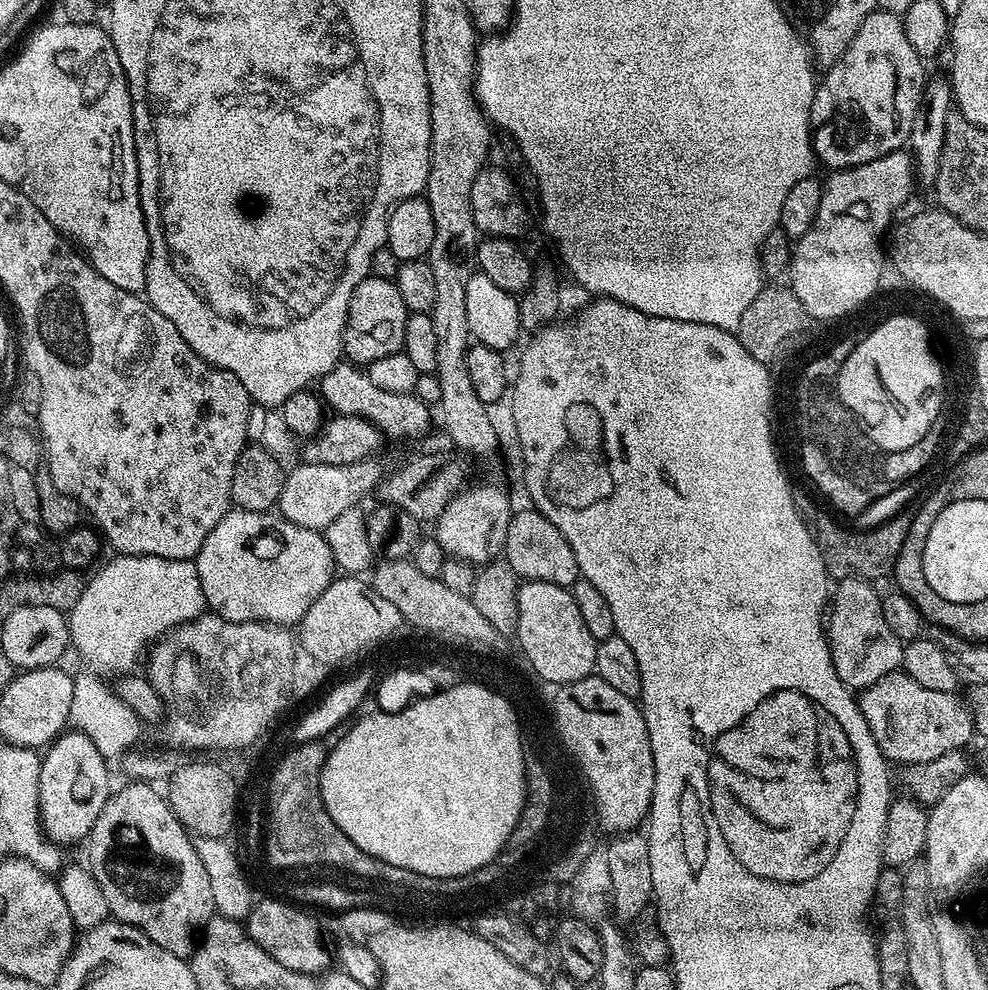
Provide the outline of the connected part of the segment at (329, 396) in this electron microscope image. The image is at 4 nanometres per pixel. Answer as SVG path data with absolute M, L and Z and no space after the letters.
M351 362L335 364L318 381L318 396L333 413L342 416L361 416L385 437L388 436L424 436L428 427L434 424L434 412L429 405L423 404L415 394L389 394L378 390L370 382L367 371L361 370Z

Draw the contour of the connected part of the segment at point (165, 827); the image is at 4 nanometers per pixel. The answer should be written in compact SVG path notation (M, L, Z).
M128 782L125 788L120 788L109 795L108 801L102 806L102 814L98 814L98 820L94 822L94 826L90 830L86 847L88 847L87 867L92 869L94 878L98 878L98 886L102 886L102 894L106 894L106 902L108 903L108 911L119 923L132 924L138 930L142 930L142 934L146 934L157 944L162 946L162 950L170 950L170 954L191 957L197 943L197 933L203 929L204 925L212 919L216 912L214 906L214 894L210 894L210 878L206 874L206 866L202 866L202 858L198 858L198 852L193 839L188 838L189 833L186 831L185 825L179 816L174 815L172 807L168 804L167 799L163 795L160 796L155 792L153 785L148 782Z

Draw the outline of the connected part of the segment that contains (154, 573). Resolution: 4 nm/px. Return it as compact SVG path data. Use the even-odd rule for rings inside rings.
M125 556L115 557L117 560L109 562L105 568L100 568L92 576L92 581L87 581L82 590L82 598L67 613L68 634L71 647L76 648L78 655L84 659L84 664L92 672L84 672L75 677L73 697L70 703L68 724L79 735L87 736L90 742L98 748L105 761L112 762L124 755L129 748L137 747L142 721L136 712L122 698L116 695L111 687L108 688L96 676L112 676L120 678L131 673L136 664L136 659L145 655L146 649L153 642L160 639L164 633L179 624L190 622L198 618L206 608L202 594L202 582L198 578L195 559L167 560L157 556Z

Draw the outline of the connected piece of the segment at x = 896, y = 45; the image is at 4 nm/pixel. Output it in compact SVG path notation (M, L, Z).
M883 10L870 13L866 22L858 26L858 34L854 34L842 58L838 58L838 62L834 62L831 68L819 77L810 110L812 151L815 159L819 163L821 160L828 170L839 170L869 164L872 160L903 149L908 143L908 135L912 132L920 98L924 95L924 64L925 61L916 53L914 46L910 46L904 21L897 13Z

